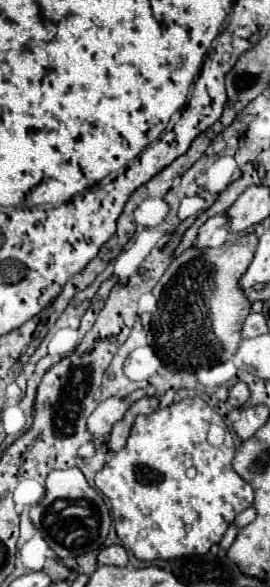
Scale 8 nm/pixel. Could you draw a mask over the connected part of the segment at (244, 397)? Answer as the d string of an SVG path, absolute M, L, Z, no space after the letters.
M238 381L238 383L234 383L234 385L230 387L230 397L228 397L228 401L230 401L232 407L240 409L240 407L248 401L248 397L250 397L250 389L246 387L246 383Z

